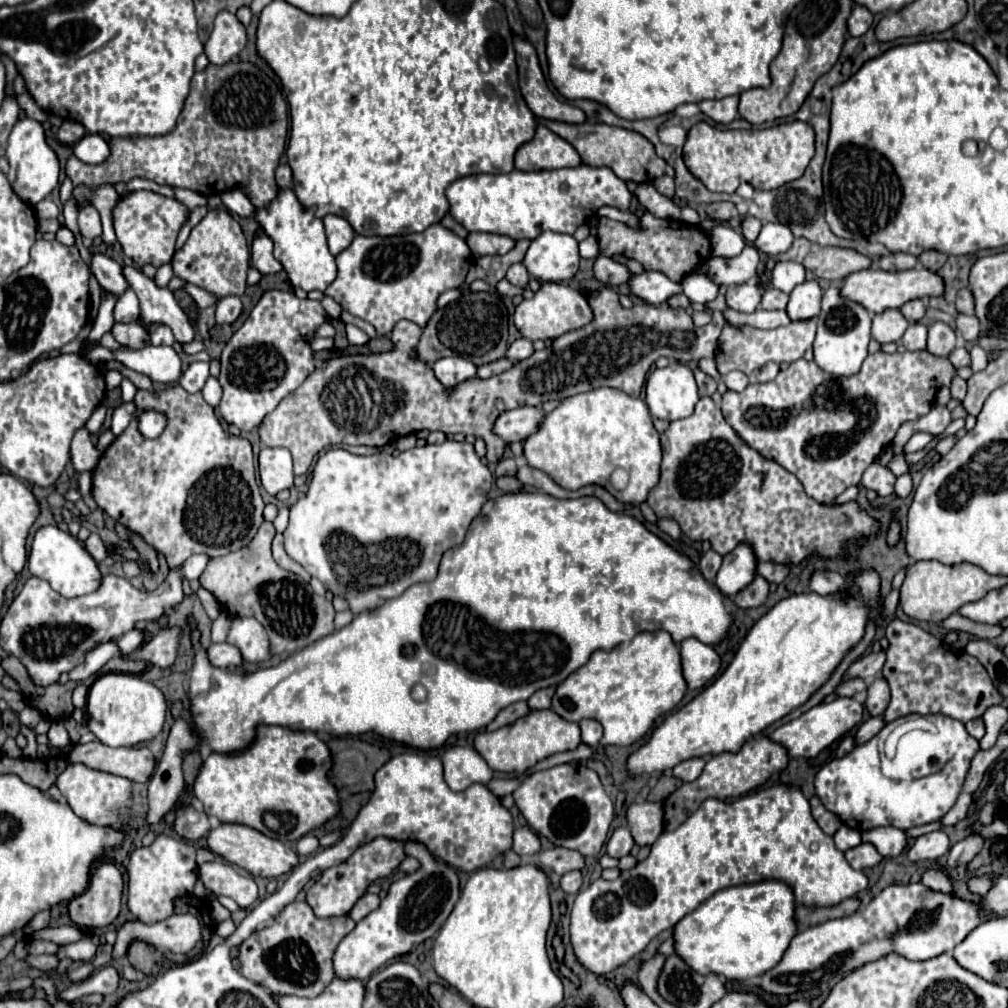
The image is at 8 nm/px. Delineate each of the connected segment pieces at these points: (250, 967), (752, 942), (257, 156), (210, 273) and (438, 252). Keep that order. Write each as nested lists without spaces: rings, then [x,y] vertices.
[[[306,901],[290,903],[274,921],[274,925],[252,933],[240,947],[238,959],[242,961],[242,975],[254,983],[264,985],[272,993],[290,993],[298,997],[316,997],[332,979],[332,955],[336,945],[356,927],[346,917],[314,917]]]
[[[762,881],[716,891],[674,927],[674,953],[696,973],[752,979],[772,969],[796,933],[794,893],[782,881]]]
[[[238,59],[216,67],[208,65],[204,71],[194,73],[190,83],[190,93],[184,101],[184,109],[178,117],[174,131],[158,137],[112,137],[108,141],[110,155],[100,165],[82,163],[78,157],[70,157],[66,163],[66,175],[74,185],[98,187],[104,183],[130,181],[134,177],[144,177],[162,185],[192,189],[204,197],[220,195],[228,189],[242,189],[254,205],[264,207],[268,201],[276,197],[278,185],[274,181],[274,169],[278,167],[280,155],[286,149],[288,137],[288,109],[286,101],[280,93],[278,83],[266,77],[252,63],[242,63]]]
[[[210,209],[206,217],[192,227],[186,245],[172,259],[174,275],[202,289],[214,291],[218,297],[242,295],[246,289],[246,271],[250,267],[250,251],[238,221],[224,209]]]
[[[440,223],[404,237],[356,235],[350,247],[336,257],[338,277],[324,295],[340,303],[350,315],[374,325],[378,335],[390,335],[400,319],[414,321],[424,329],[436,311],[436,299],[444,291],[460,287],[472,263],[468,243]]]

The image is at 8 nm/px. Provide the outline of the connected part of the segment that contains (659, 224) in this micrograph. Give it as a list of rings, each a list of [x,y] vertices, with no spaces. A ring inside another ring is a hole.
[[[644,213],[640,219],[640,227],[632,229],[622,221],[612,221],[608,217],[600,219],[598,225],[598,245],[600,253],[610,257],[614,253],[636,259],[646,271],[660,271],[670,281],[680,281],[684,275],[690,275],[698,265],[702,265],[710,257],[710,239],[704,231],[698,231],[694,225],[684,225],[674,219],[658,219],[652,213]],[[700,253],[700,259],[698,259]]]

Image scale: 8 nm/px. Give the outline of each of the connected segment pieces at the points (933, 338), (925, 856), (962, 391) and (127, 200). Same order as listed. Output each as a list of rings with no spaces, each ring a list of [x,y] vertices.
[[[936,321],[928,327],[928,347],[926,351],[936,357],[948,357],[950,351],[956,347],[956,333],[950,325]]]
[[[932,831],[914,839],[914,843],[908,849],[908,859],[910,861],[934,861],[946,855],[948,849],[950,849],[948,835],[944,831]]]
[[[958,375],[950,383],[950,395],[952,395],[952,399],[958,399],[958,401],[966,395],[966,381],[960,379]]]
[[[132,191],[118,199],[112,209],[112,225],[116,231],[116,239],[124,249],[124,255],[130,257],[136,265],[154,265],[160,267],[170,263],[174,255],[174,243],[180,233],[182,223],[188,221],[188,207],[184,207],[178,199],[170,199],[152,191]]]

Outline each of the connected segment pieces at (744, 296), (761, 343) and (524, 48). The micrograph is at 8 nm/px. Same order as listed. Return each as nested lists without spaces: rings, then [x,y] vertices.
[[[742,283],[742,285],[732,285],[726,291],[726,305],[734,311],[740,313],[752,313],[760,307],[762,291],[758,283]]]
[[[816,319],[792,321],[786,327],[776,327],[776,329],[768,329],[768,331],[756,329],[756,327],[750,327],[750,325],[734,327],[734,325],[726,323],[724,329],[722,329],[722,335],[718,339],[718,353],[716,353],[718,373],[724,377],[732,369],[738,369],[738,371],[750,375],[752,371],[760,369],[768,361],[774,361],[774,363],[798,361],[804,355],[804,351],[808,347],[812,347],[814,333],[816,333]]]
[[[514,35],[514,49],[516,49],[516,65],[518,65],[518,87],[530,111],[536,117],[546,117],[552,121],[564,121],[564,123],[586,121],[582,109],[558,101],[554,93],[548,89],[534,47],[526,39]]]

